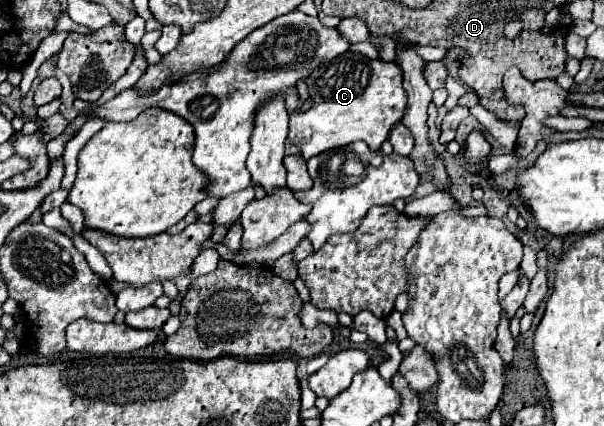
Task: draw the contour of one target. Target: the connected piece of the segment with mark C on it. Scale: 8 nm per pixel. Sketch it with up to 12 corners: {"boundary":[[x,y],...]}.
{"boundary":[[345,52],[307,76],[289,114],[305,160],[403,118],[397,64]]}

